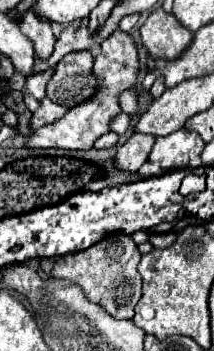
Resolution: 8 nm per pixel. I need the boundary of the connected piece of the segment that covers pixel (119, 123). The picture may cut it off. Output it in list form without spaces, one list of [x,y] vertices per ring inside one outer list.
[[[119,112],[111,122],[109,122],[109,128],[111,132],[115,134],[123,134],[127,128],[129,128],[129,116],[125,112]]]

